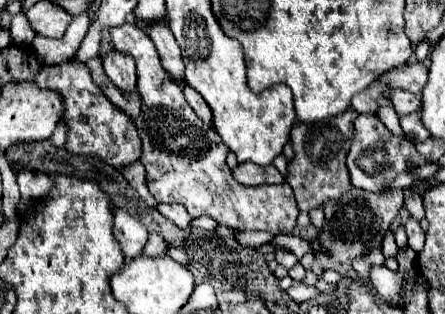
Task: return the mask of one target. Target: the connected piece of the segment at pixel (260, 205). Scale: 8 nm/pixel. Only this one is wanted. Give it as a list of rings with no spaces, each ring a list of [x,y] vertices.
[[[122,24],[110,28],[110,38],[116,50],[122,50],[136,60],[136,88],[142,96],[142,112],[134,124],[142,140],[140,162],[146,166],[150,194],[158,202],[178,202],[186,206],[192,218],[210,216],[218,224],[234,230],[266,230],[274,236],[290,234],[300,210],[288,182],[260,186],[238,184],[226,164],[230,152],[228,146],[224,146],[222,138],[194,114],[184,100],[182,86],[162,68],[158,50],[152,46],[146,32],[138,26]]]

